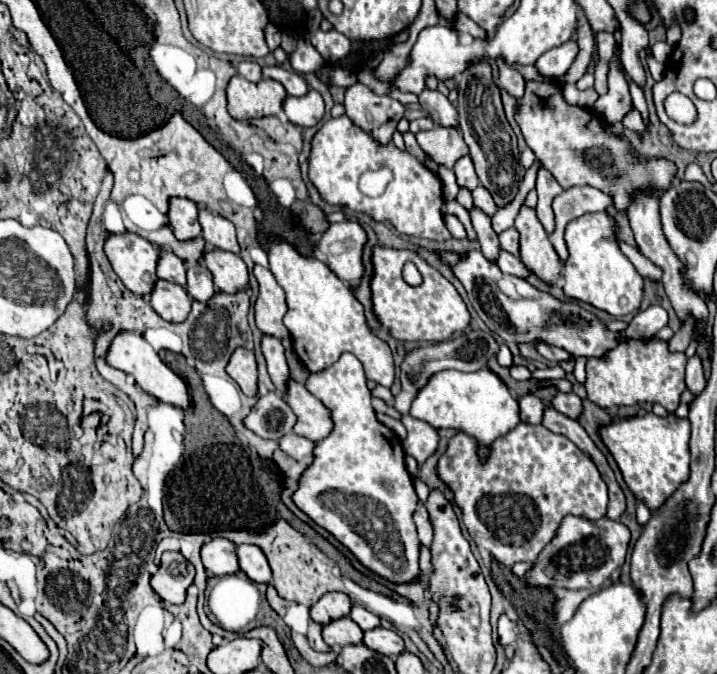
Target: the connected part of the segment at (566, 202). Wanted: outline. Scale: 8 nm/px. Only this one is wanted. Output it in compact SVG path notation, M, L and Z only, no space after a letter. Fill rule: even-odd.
M570 187L562 195L556 197L552 203L552 209L556 213L556 229L549 235L549 239L555 248L562 265L568 259L568 247L564 239L566 223L584 215L584 213L594 213L594 211L604 211L612 207L612 195L602 193L596 187Z

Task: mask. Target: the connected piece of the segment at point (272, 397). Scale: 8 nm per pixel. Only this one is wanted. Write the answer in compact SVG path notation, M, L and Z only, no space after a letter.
M270 391L268 395L260 397L244 419L244 425L248 425L248 429L252 429L256 435L260 435L262 439L276 441L288 435L294 423L296 423L294 411L276 391Z

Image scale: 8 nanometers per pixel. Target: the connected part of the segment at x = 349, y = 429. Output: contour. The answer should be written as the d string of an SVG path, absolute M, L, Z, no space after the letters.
M344 353L330 369L326 369L324 373L312 373L306 381L306 389L318 397L320 401L324 401L324 405L328 405L328 409L332 409L332 419L336 421L336 429L322 441L316 445L316 461L304 471L302 475L302 481L300 481L300 487L298 491L294 493L294 503L312 519L316 521L320 527L324 527L326 531L330 531L342 545L346 545L358 559L362 565L366 565L370 571L386 577L388 581L394 581L394 583L410 583L414 581L418 575L420 575L420 569L418 569L418 535L416 535L416 525L412 521L412 513L416 509L416 503L418 503L418 497L414 493L414 485L412 485L412 479L410 479L410 473L404 465L404 451L402 451L402 445L400 445L400 439L386 427L386 425L380 425L380 421L376 419L376 413L372 409L372 397L370 397L370 389L366 387L366 377L364 377L364 369L360 365L360 361L352 355L352 353Z

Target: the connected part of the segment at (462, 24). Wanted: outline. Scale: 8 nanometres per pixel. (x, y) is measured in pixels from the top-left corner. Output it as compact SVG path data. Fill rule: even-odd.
M460 13L460 17L456 19L456 29L460 31L460 33L470 33L472 37L476 37L476 39L484 39L486 37L486 31L484 29L480 29L472 19L468 19L468 17L464 17L462 13Z

